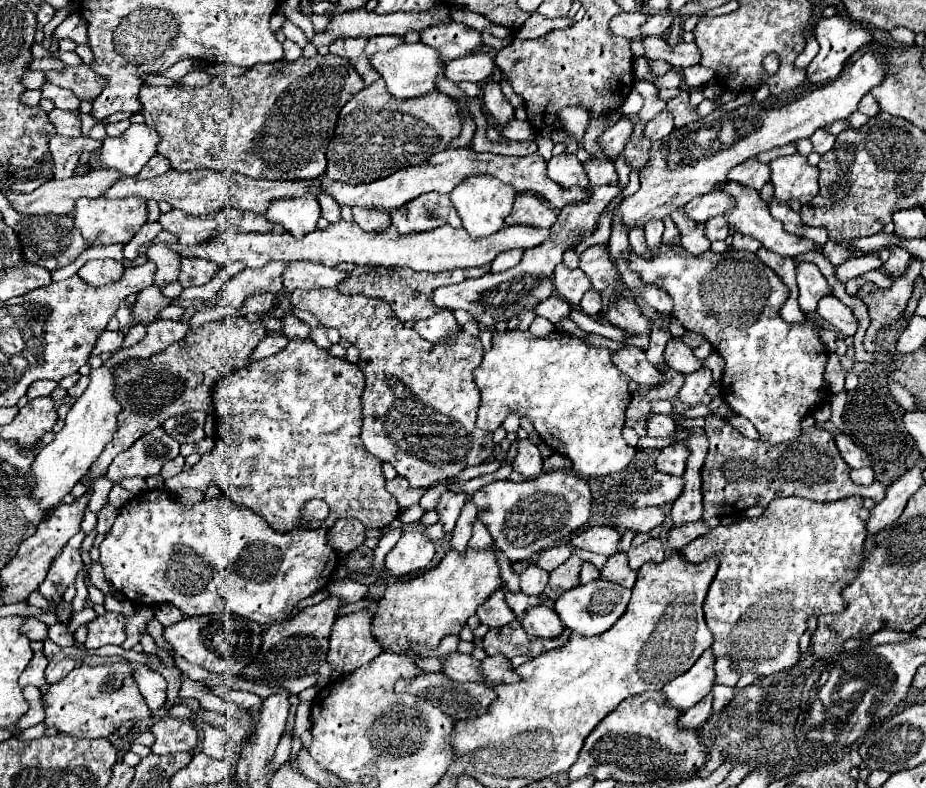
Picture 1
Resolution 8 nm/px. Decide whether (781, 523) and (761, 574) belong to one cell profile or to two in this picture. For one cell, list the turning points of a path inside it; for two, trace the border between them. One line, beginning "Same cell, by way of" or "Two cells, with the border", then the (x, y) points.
Same cell, by way of (780, 550)

